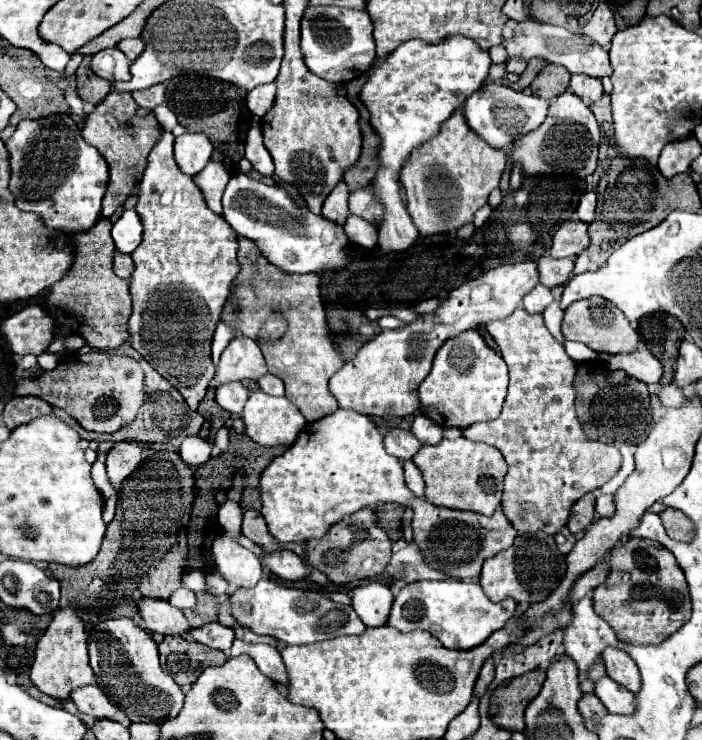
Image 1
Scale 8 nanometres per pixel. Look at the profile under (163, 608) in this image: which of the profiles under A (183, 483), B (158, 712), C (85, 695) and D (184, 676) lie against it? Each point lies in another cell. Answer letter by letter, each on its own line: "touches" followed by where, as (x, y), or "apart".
A: touches (143, 599)
B: touches (143, 627)
C: apart
D: touches (176, 635)

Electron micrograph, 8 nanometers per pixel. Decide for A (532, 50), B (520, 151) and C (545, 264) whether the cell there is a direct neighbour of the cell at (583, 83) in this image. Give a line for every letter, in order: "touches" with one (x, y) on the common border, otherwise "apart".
A: touches (587, 75)
B: touches (579, 97)
C: apart

